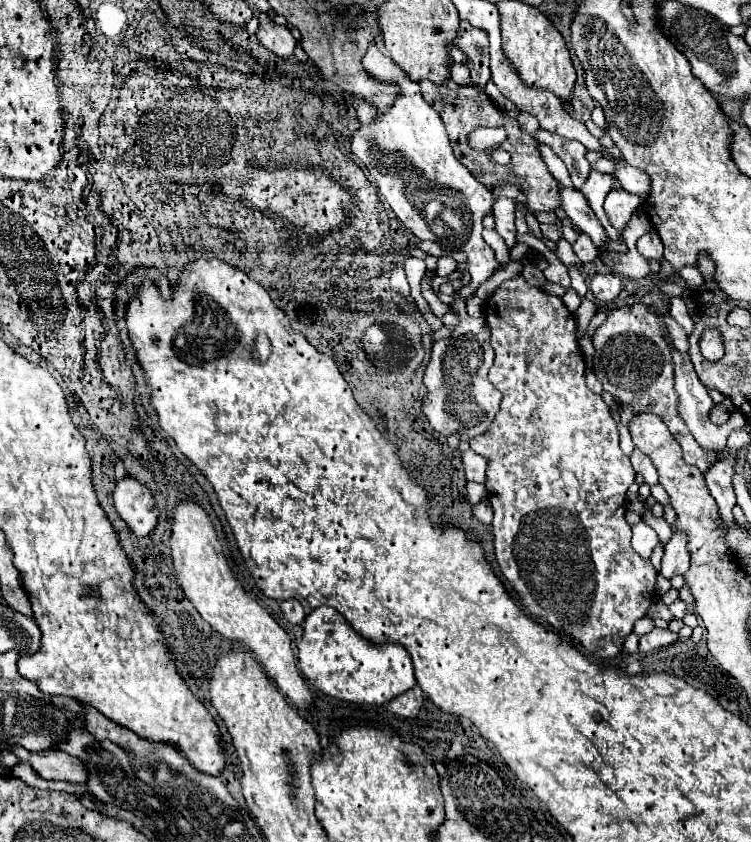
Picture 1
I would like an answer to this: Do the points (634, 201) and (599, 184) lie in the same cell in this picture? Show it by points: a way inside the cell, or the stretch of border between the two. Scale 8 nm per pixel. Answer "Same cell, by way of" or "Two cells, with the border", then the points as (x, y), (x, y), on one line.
Two cells, with the border (611, 190), (606, 196), (603, 205), (604, 212), (609, 218), (610, 224), (618, 231), (619, 237), (623, 237)

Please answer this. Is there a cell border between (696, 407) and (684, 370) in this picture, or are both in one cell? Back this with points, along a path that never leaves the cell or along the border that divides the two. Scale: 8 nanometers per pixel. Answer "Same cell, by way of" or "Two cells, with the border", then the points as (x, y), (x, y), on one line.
Same cell, by way of (688, 397)

